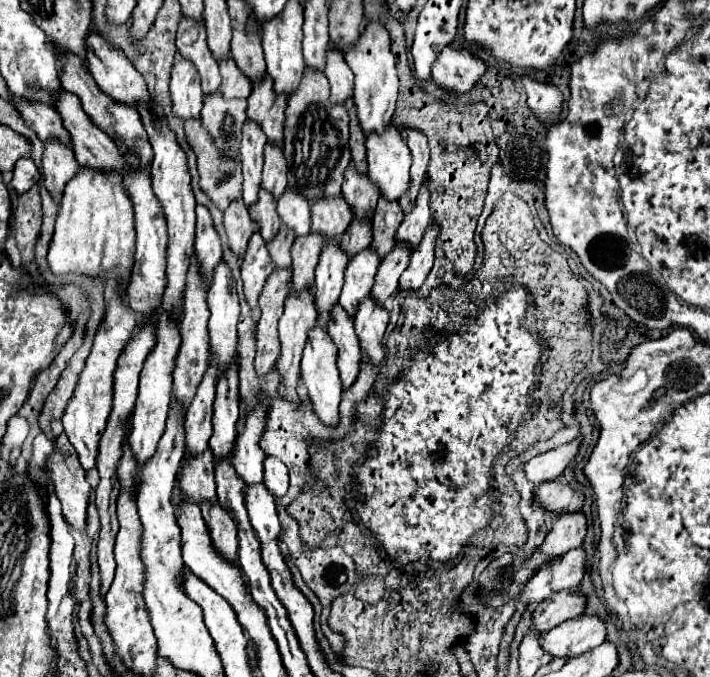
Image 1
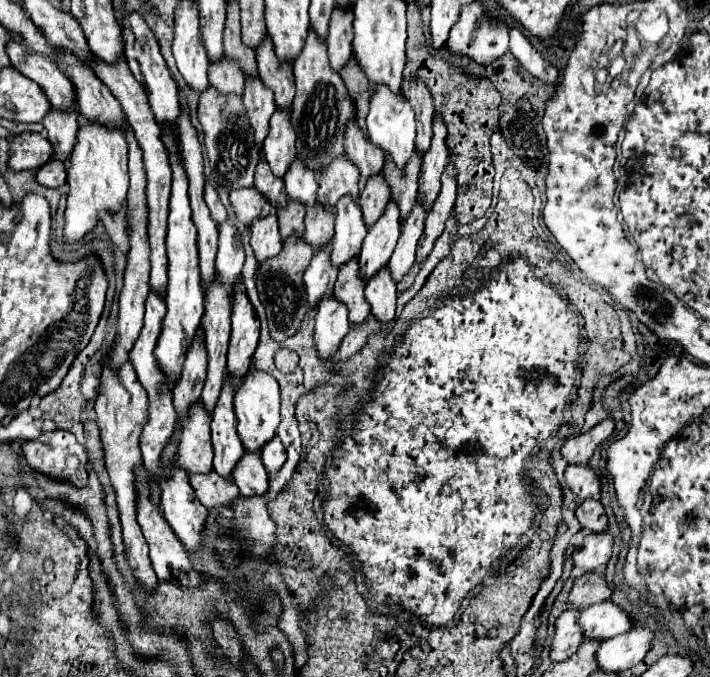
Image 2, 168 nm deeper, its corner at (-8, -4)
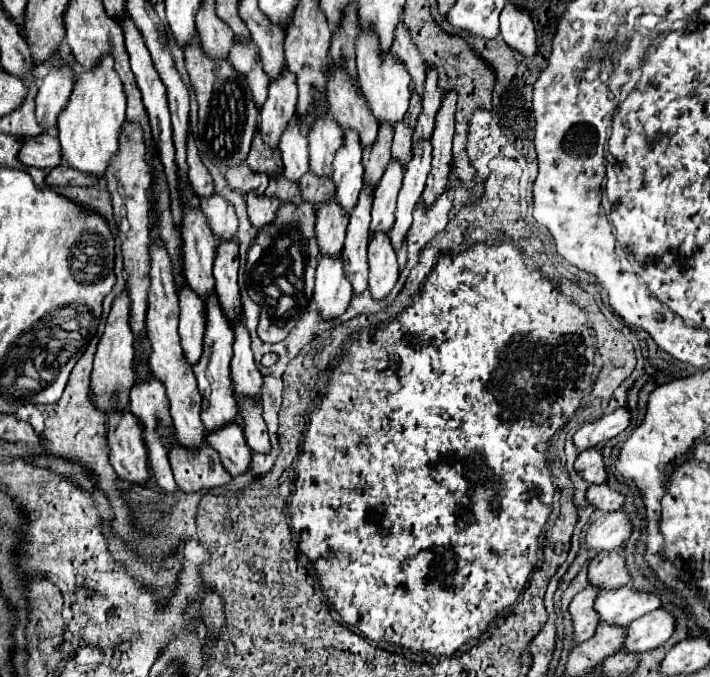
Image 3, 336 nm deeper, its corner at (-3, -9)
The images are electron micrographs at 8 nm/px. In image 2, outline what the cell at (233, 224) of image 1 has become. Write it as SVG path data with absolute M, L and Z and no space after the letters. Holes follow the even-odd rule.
M253 187L237 189L235 193L229 195L229 199L237 221L243 223L245 227L251 227L253 221L263 219L271 213L271 205L267 205L267 201L263 201L263 197L259 197L259 193L255 193Z

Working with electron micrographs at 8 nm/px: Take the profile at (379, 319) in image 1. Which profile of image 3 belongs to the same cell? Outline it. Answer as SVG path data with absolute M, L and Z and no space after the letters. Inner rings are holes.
M384 232L372 234L368 244L368 262L370 262L370 292L372 298L382 300L390 294L398 280L398 262L390 242L390 236Z

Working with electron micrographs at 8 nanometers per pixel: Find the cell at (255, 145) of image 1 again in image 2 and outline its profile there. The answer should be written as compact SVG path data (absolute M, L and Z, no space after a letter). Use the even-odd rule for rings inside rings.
M257 79L245 81L243 105L247 109L247 119L253 127L255 145L259 151L263 151L263 141L269 133L269 119L275 113L275 101L271 97L271 91Z

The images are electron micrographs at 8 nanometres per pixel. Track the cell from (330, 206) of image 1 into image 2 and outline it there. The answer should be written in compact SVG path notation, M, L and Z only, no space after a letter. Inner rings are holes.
M339 157L331 163L331 169L323 171L319 177L319 195L317 201L325 209L335 209L341 197L359 197L359 171L347 161L347 157Z

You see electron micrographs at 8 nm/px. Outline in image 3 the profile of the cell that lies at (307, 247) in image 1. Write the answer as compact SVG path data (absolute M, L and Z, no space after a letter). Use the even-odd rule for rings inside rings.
M308 170L306 176L300 178L300 190L304 202L312 202L318 208L334 194L334 180L332 176L316 176L312 170Z

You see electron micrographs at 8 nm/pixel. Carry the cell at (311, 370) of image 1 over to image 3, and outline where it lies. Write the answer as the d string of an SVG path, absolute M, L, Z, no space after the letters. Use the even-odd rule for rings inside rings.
M322 254L316 266L316 288L314 302L324 320L340 316L350 302L352 286L344 274L342 258Z

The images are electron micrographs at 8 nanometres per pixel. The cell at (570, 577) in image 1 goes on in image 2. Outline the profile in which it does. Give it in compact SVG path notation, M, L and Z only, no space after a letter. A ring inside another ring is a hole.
M607 531L585 535L581 547L573 553L573 565L581 567L587 573L601 569L611 557L611 547L613 537Z

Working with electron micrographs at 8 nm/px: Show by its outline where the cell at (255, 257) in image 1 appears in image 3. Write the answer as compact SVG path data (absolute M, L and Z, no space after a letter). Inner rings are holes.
M250 190L246 194L246 202L248 202L248 216L250 216L250 222L256 230L260 230L262 226L270 224L274 220L274 214L280 206L280 200L278 198L268 198L266 194L256 194L254 190Z

